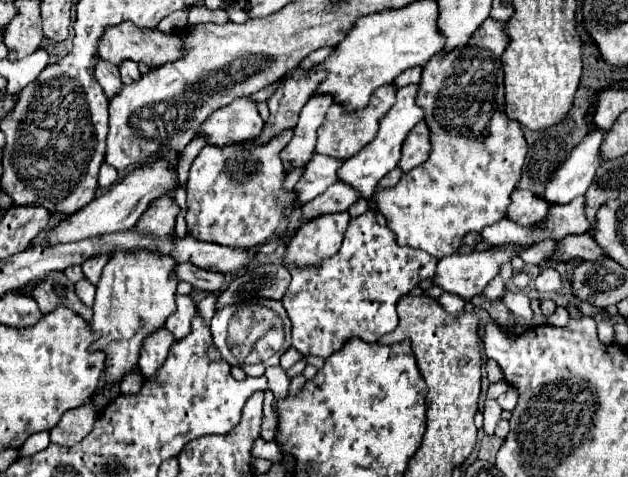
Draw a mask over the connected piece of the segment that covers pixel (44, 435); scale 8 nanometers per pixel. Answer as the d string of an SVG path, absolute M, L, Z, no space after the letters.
M38 432L26 440L26 444L20 448L20 456L30 456L40 450L44 450L50 444L50 432Z

